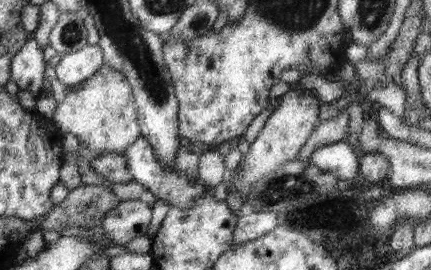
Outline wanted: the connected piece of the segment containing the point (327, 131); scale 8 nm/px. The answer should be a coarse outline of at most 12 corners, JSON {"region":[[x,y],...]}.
{"region":[[345,109],[321,120],[301,149],[307,161],[314,150],[344,140],[350,116]]}

